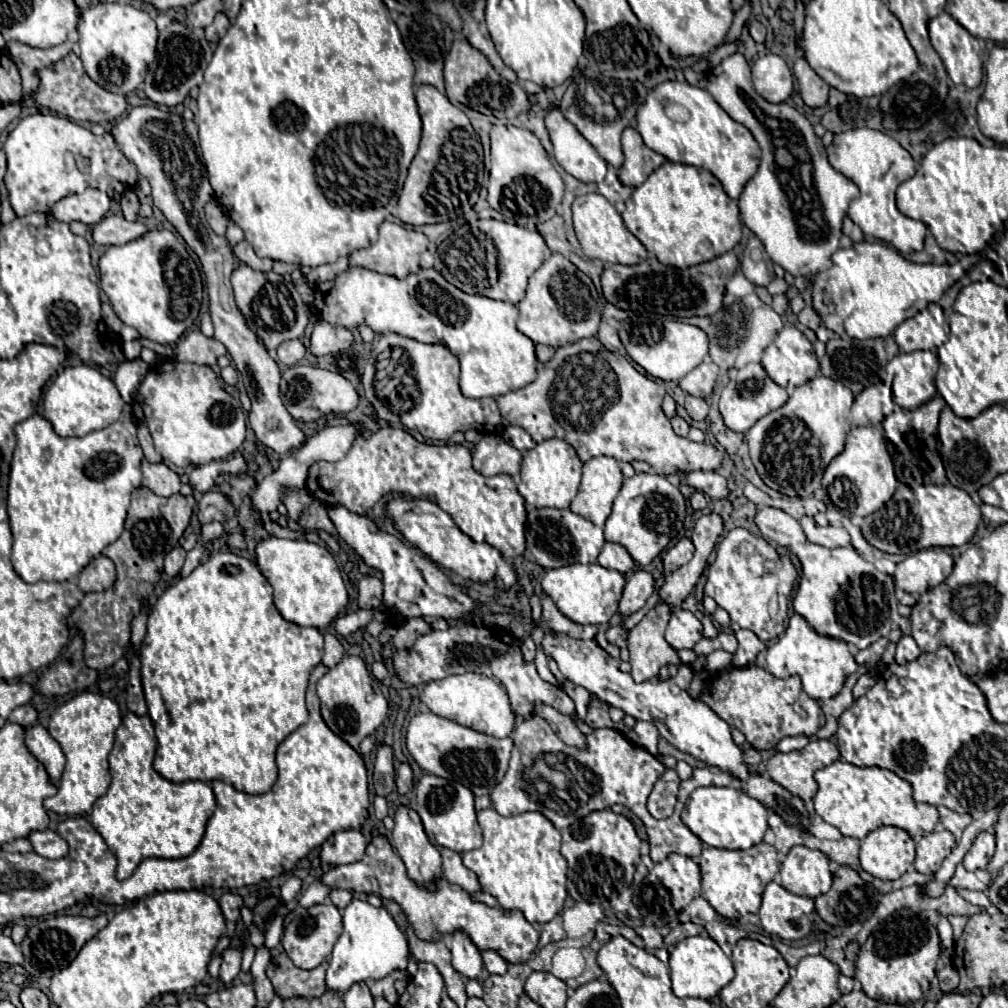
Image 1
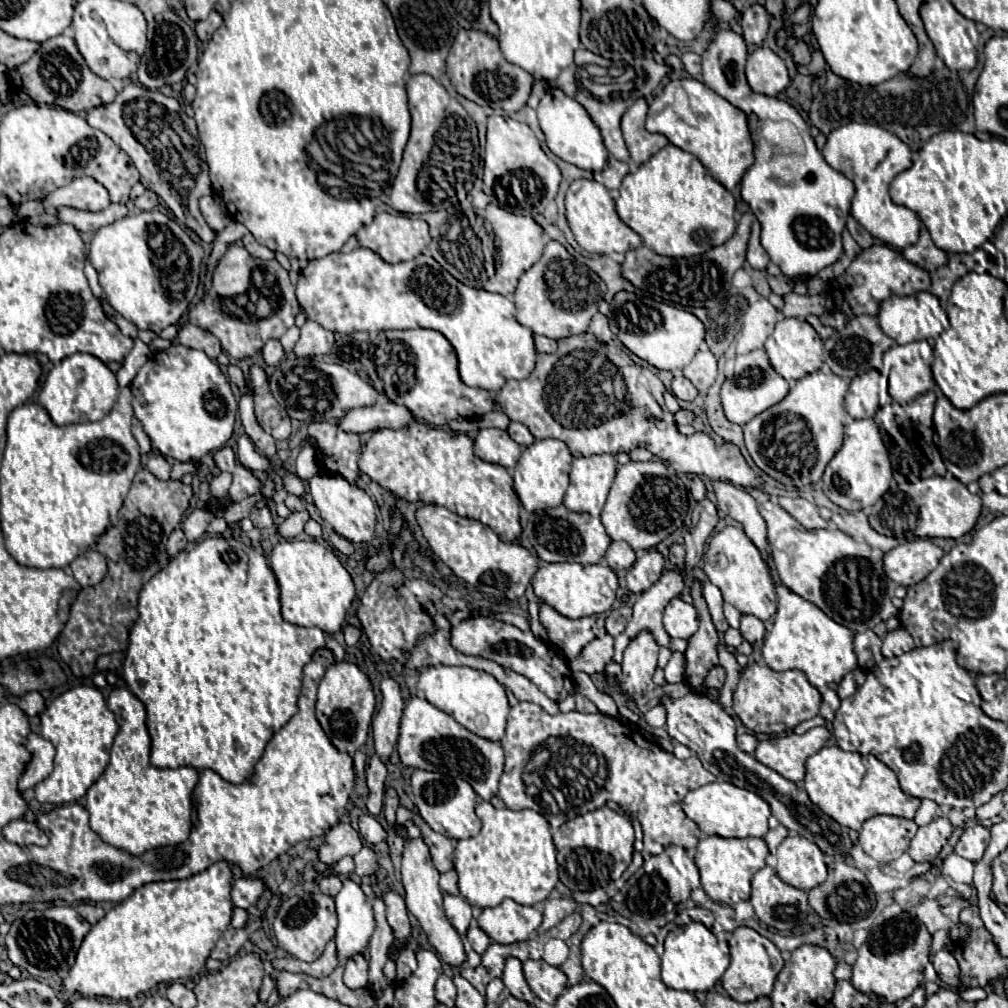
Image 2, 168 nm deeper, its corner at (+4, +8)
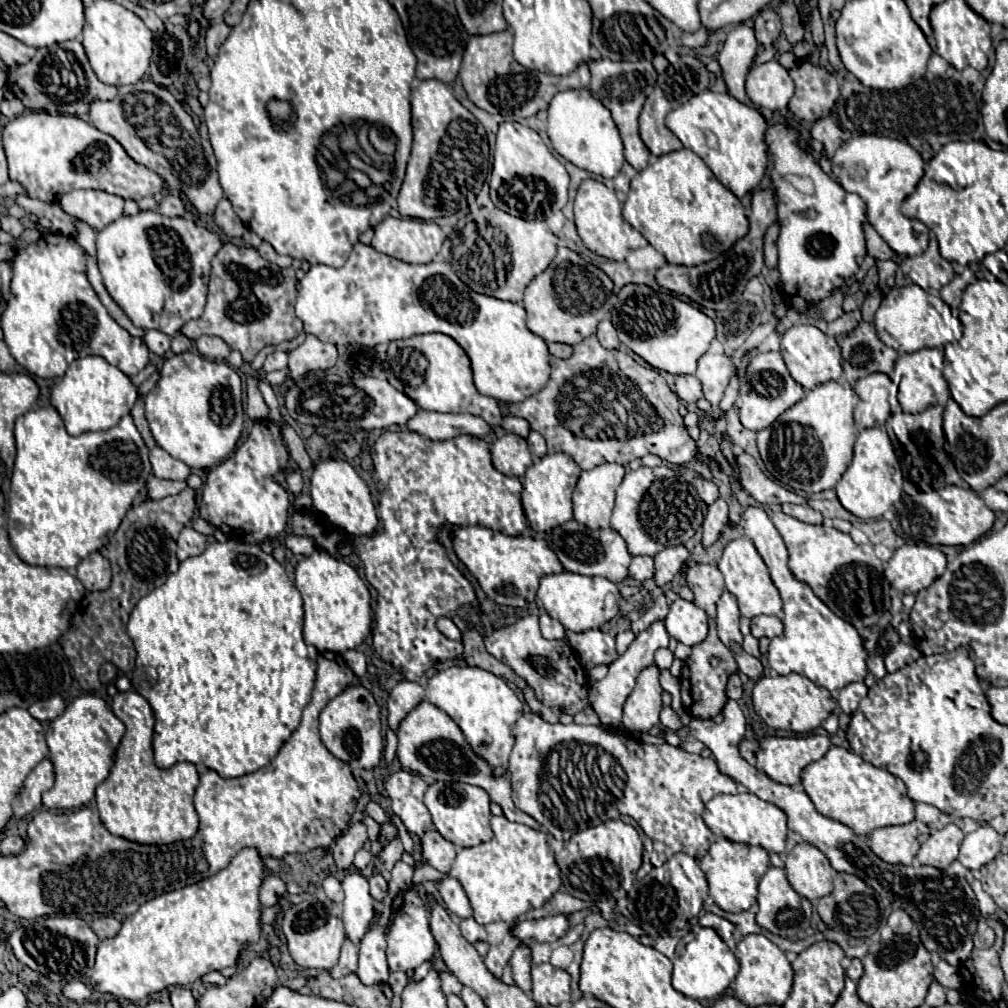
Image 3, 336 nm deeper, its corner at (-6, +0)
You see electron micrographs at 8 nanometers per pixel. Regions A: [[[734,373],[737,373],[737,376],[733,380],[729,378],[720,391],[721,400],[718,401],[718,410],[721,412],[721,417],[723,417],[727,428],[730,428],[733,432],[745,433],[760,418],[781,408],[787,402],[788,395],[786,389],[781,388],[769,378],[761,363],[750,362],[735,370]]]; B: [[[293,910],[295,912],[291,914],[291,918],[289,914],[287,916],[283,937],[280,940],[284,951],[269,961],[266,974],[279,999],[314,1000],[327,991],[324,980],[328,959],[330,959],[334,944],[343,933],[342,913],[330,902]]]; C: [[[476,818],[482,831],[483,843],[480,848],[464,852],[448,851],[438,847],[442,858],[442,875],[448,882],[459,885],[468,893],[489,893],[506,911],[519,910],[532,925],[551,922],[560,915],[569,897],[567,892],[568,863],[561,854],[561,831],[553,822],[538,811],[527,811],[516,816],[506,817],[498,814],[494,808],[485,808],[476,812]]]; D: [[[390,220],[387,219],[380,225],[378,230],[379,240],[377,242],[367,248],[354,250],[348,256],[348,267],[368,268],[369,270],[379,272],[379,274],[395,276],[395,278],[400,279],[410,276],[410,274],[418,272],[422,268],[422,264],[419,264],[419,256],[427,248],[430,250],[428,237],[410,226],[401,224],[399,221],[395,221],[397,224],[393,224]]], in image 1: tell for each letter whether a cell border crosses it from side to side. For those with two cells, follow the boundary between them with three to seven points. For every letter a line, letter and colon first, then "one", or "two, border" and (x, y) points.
A: one
B: two, border (284, 950), (286, 955), (298, 967), (303, 969), (310, 969), (325, 960), (327, 961)
C: two, border (462, 854), (462, 863), (477, 876), (482, 890)
D: one

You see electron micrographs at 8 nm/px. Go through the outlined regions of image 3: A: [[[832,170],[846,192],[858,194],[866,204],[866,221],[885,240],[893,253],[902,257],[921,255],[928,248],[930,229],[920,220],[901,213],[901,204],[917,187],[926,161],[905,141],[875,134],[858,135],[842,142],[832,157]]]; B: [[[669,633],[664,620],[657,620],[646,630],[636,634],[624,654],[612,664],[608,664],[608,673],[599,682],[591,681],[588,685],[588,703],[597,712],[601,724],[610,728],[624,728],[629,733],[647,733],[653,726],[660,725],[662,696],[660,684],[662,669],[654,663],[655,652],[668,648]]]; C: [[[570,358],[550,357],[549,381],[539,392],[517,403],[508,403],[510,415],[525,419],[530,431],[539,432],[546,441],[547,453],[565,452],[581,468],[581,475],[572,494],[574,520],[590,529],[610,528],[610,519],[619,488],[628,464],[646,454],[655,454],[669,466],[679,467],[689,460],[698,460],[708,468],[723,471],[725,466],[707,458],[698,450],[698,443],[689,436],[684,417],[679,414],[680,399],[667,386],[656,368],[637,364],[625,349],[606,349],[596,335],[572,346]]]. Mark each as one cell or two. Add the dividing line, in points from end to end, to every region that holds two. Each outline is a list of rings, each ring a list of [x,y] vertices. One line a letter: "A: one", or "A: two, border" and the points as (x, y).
A: one
B: two, border (654, 663), (646, 666), (636, 676), (632, 690), (622, 706), (621, 727)
C: two, border (626, 468), (620, 463), (603, 462), (590, 469), (581, 471)

